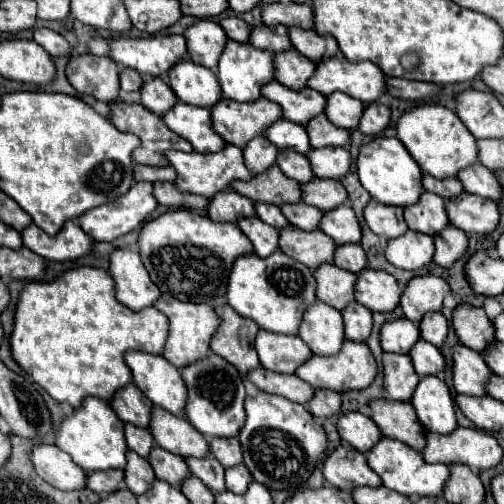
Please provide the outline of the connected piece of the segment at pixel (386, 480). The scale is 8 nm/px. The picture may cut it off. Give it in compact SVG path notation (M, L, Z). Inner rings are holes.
M386 436L366 452L366 460L368 460L370 468L380 476L380 480L386 488L396 490L404 496L414 496L414 498L416 496L418 498L422 498L422 496L442 496L444 482L450 476L448 466L426 464L426 460L422 458L420 452L406 446L404 442L398 442L394 438L386 438Z

